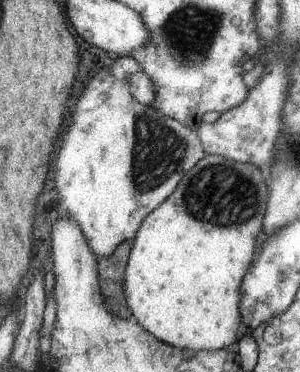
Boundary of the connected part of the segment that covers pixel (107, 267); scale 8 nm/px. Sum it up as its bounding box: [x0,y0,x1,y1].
[98,241,133,319]

